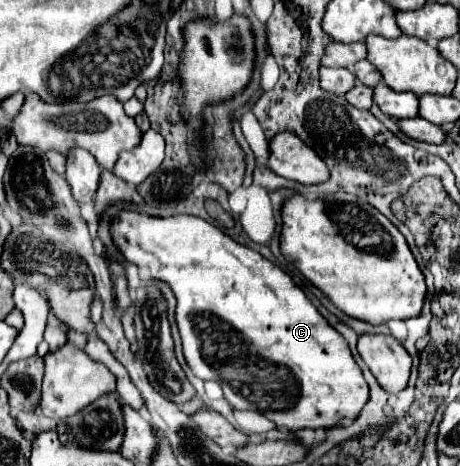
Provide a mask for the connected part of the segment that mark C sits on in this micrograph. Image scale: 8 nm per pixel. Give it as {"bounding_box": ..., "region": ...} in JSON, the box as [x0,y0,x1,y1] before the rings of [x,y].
{"bounding_box":[111,211,369,431],"region":[[[121,211],[111,225],[115,245],[127,261],[149,267],[153,279],[169,283],[177,297],[177,325],[189,367],[201,379],[221,383],[235,409],[263,413],[277,427],[297,431],[303,427],[333,427],[339,419],[355,419],[369,399],[367,381],[355,363],[347,341],[327,323],[293,279],[261,253],[237,243],[219,227],[193,215],[147,217]]]}

